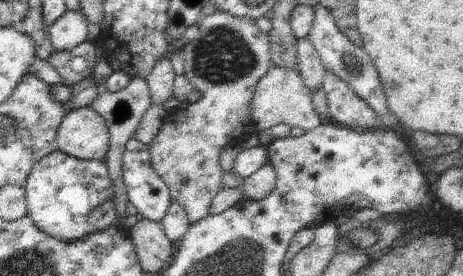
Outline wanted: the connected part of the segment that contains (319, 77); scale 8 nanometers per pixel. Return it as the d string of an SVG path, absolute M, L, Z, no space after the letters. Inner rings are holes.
M306 38L297 41L296 71L303 79L305 86L312 92L322 88L326 70L321 64L321 57L314 44Z

